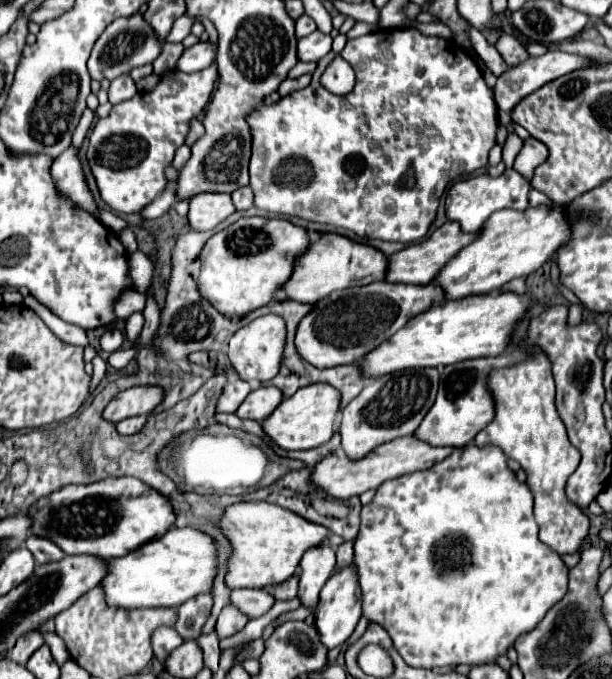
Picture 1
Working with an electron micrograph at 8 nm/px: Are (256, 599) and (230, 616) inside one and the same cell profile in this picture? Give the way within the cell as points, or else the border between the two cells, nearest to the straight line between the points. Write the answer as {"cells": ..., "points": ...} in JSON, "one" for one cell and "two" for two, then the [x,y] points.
{"cells":"two","points":[[230,603],[233,606],[235,606],[235,608],[242,610],[250,619]]}

